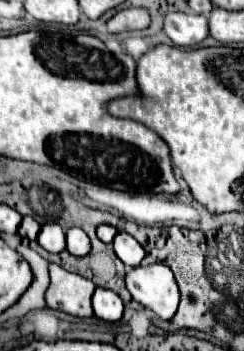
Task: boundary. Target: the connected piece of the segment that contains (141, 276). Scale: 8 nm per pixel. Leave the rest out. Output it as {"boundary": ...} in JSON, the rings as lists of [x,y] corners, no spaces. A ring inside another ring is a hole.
{"boundary":[[[155,263],[135,267],[127,273],[127,289],[135,301],[155,311],[161,319],[171,319],[179,305],[179,289],[167,265]]]}

